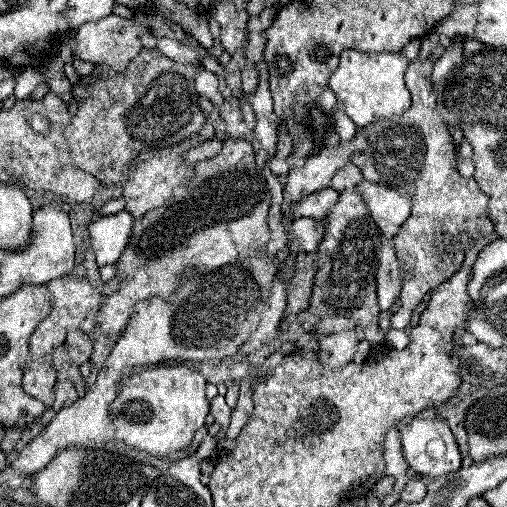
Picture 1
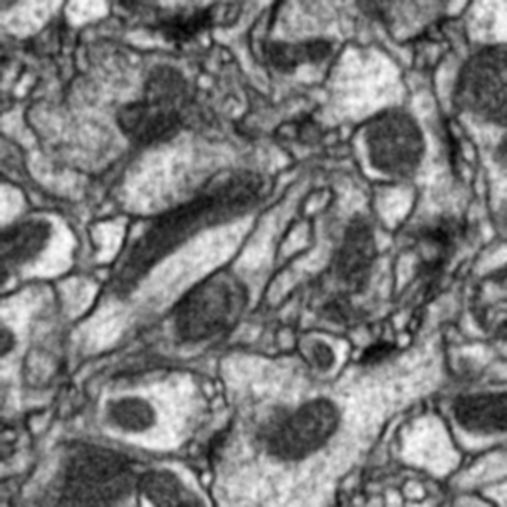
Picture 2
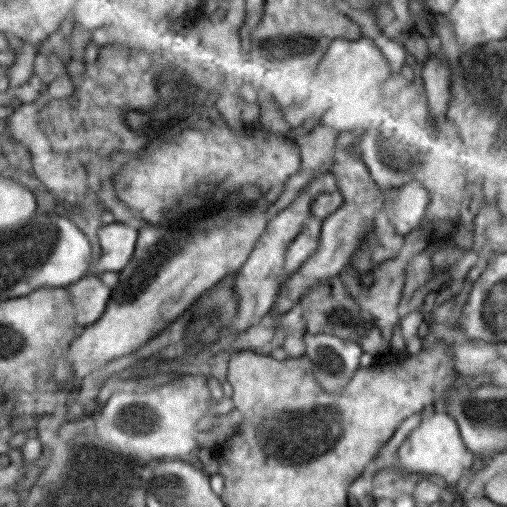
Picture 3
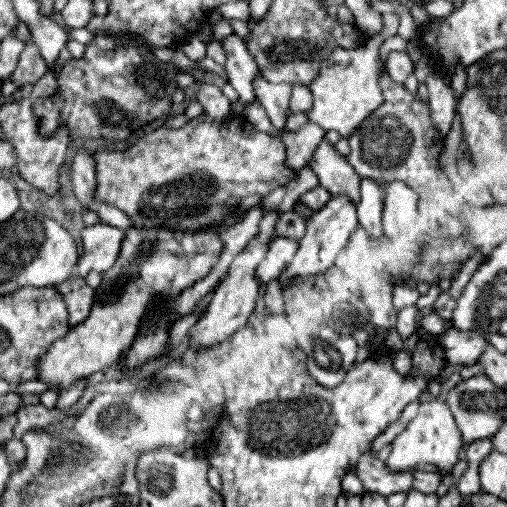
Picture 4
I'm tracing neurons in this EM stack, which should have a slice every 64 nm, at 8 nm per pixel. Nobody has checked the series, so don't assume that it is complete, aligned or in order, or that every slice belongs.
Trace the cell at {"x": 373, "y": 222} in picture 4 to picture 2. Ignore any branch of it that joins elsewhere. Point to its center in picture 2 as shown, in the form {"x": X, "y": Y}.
{"x": 384, "y": 242}

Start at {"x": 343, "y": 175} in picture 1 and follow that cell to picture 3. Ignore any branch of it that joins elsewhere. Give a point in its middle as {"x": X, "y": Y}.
{"x": 328, "y": 183}

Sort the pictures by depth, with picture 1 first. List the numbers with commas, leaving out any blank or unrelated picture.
1, 2, 3, 4

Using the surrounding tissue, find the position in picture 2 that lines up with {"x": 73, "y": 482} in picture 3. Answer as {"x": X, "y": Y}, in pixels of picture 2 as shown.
{"x": 63, "y": 478}

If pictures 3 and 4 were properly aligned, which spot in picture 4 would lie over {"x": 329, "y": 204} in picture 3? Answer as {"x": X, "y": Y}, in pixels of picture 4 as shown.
{"x": 313, "y": 204}

